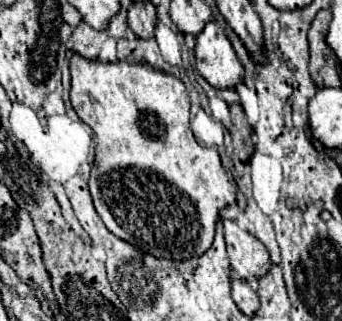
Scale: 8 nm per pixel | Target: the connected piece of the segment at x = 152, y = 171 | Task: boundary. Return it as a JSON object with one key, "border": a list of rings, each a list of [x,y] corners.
{"border":[[[75,53],[71,57],[71,105],[75,109],[75,113],[95,131],[95,165],[91,169],[91,179],[89,179],[89,191],[95,203],[95,209],[99,213],[99,217],[103,219],[103,223],[107,225],[107,229],[125,239],[127,243],[133,243],[139,251],[143,253],[151,253],[155,257],[165,257],[165,259],[189,259],[193,255],[201,255],[205,253],[211,243],[213,243],[213,235],[215,235],[215,223],[219,219],[219,211],[225,205],[231,205],[237,201],[237,187],[229,181],[229,175],[225,173],[219,153],[215,149],[207,149],[203,145],[199,145],[189,129],[189,95],[187,89],[183,85],[183,81],[179,77],[167,75],[163,71],[151,69],[147,65],[139,65],[139,63],[127,63],[127,61],[115,61],[115,63],[101,63],[97,59],[85,59],[79,53]]]}

